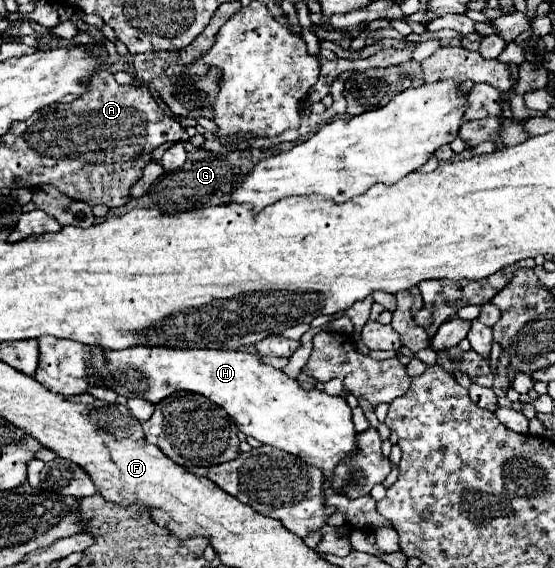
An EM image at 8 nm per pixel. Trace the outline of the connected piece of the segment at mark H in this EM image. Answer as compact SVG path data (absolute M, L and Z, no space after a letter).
M139 345L139 347L131 347L131 349L123 349L123 351L105 351L105 359L107 359L107 367L101 369L99 375L103 377L103 385L111 387L117 395L125 395L125 397L139 397L141 395L155 405L175 391L201 393L207 399L211 399L213 403L221 405L229 413L229 417L235 421L239 431L243 431L247 437L251 435L261 445L277 447L277 449L287 451L295 457L301 457L301 461L305 461L313 467L319 467L323 471L323 479L325 479L325 483L323 483L325 505L335 507L345 517L345 525L349 525L351 529L365 529L365 531L379 529L379 527L393 527L391 521L383 519L377 513L377 509L375 509L377 501L371 495L363 495L359 499L349 499L331 487L333 469L341 461L347 461L349 457L353 457L353 453L357 451L357 431L355 431L355 425L351 421L351 407L345 401L345 397L339 397L339 395L333 397L333 395L327 395L325 391L319 391L319 389L307 391L299 385L299 381L287 377L279 369L263 365L259 357L255 357L247 351L165 349L165 347Z

